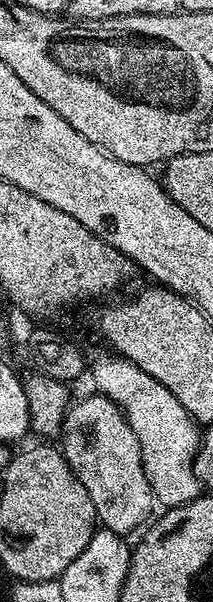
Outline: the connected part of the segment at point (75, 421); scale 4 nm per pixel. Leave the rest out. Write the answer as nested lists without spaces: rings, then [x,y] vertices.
[[[90,394],[84,399],[76,398],[67,408],[61,430],[61,438],[63,437],[61,452],[68,462],[69,469],[89,493],[89,498],[96,509],[98,522],[114,535],[127,537],[130,536],[130,531],[138,532],[152,518],[151,506],[156,506],[157,500],[151,491],[149,477],[145,477],[137,433],[133,433],[129,421],[123,416],[122,409],[112,399],[106,399],[104,395]]]

